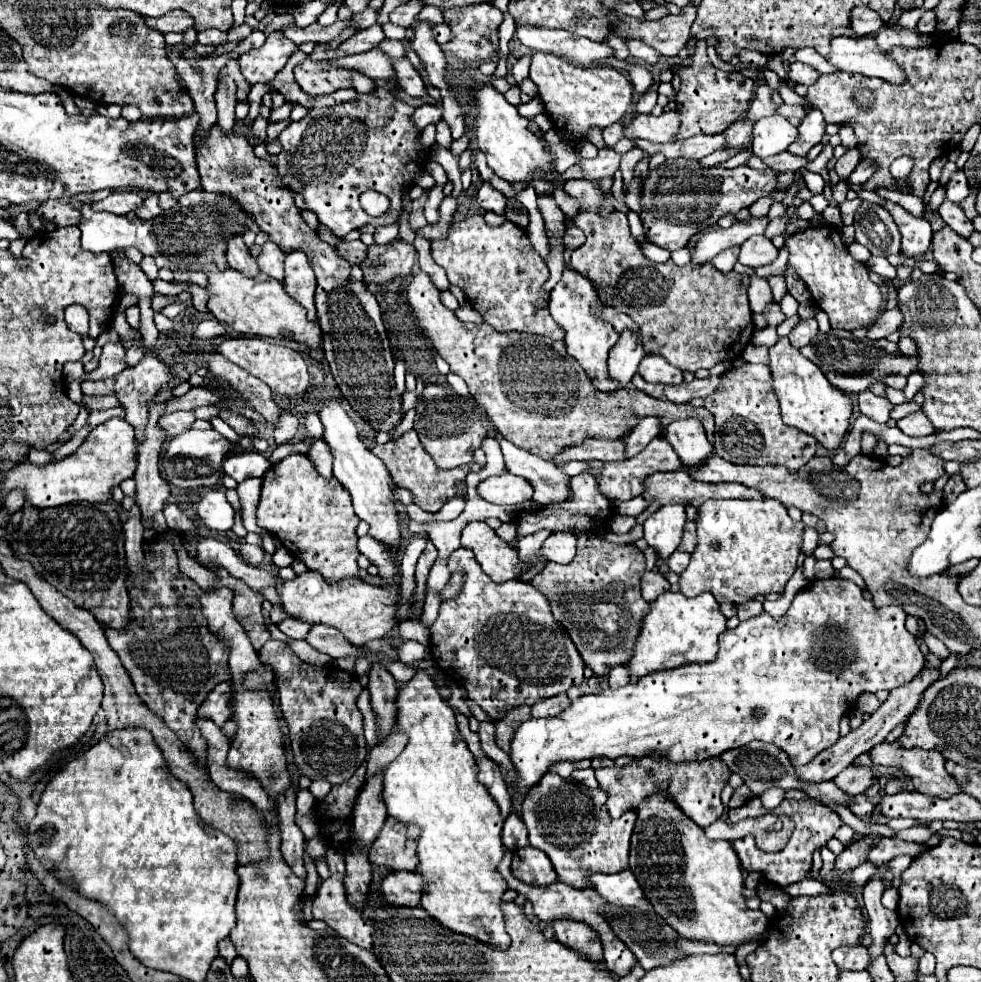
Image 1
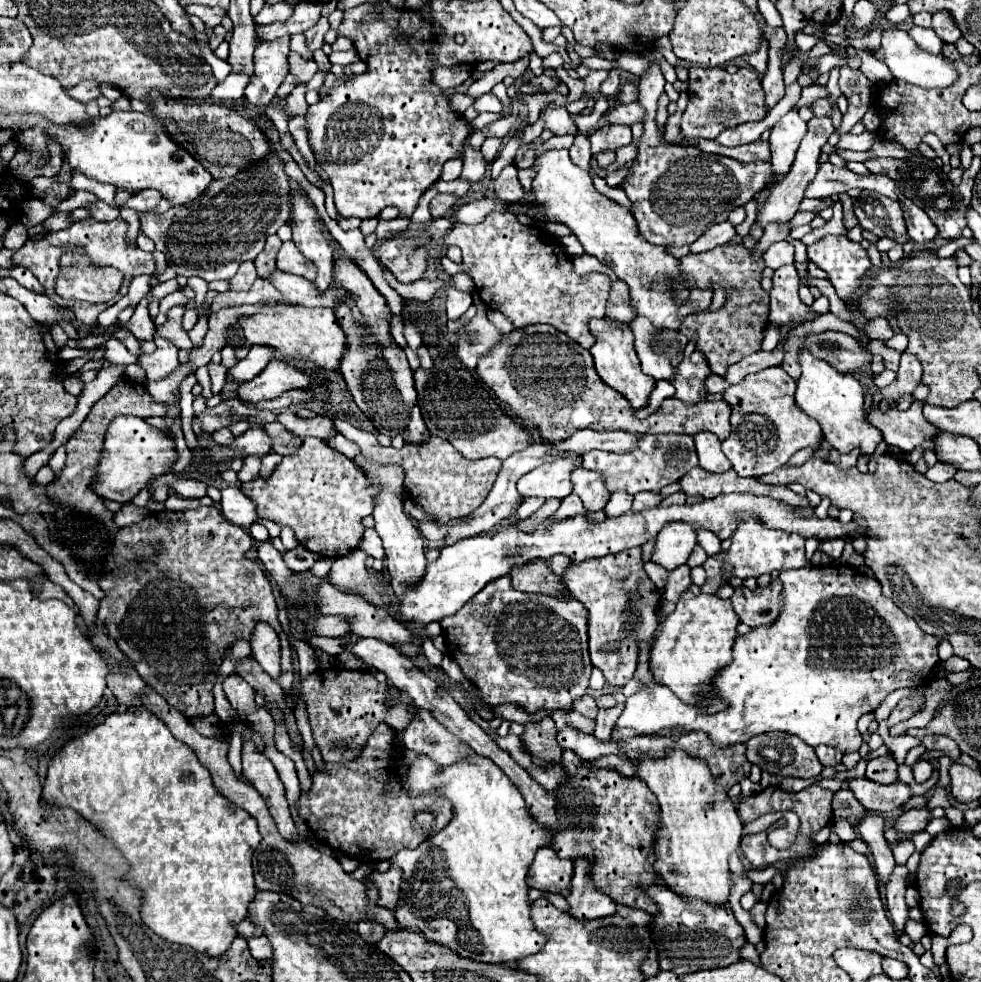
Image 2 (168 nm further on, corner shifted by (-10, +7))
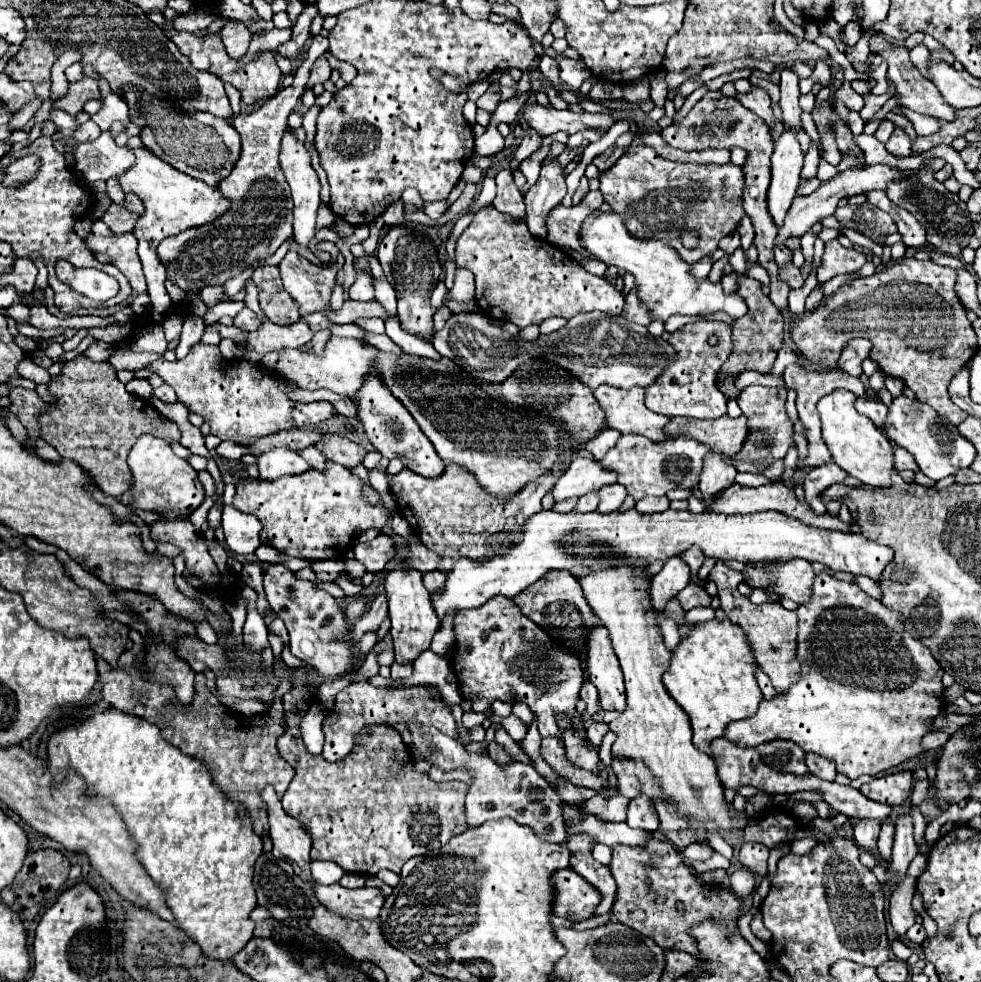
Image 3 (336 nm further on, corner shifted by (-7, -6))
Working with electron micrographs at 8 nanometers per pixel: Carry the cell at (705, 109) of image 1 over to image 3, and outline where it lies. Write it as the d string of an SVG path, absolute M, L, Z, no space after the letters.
M709 91L701 101L697 101L697 105L689 111L689 115L681 123L665 127L661 131L661 137L671 147L677 147L677 149L683 149L683 151L723 149L723 147L733 147L733 145L739 145L747 151L747 161L742 167L745 177L743 209L751 217L751 223L753 223L753 229L755 229L753 243L759 251L759 263L769 271L769 299L781 313L785 313L787 295L789 295L791 287L777 279L777 263L771 259L773 239L777 235L777 225L775 225L775 221L773 221L773 217L769 215L769 209L767 209L767 189L769 189L769 181L771 181L769 159L771 159L771 153L773 153L773 141L771 141L771 135L769 135L769 125L761 117L757 117L753 111L743 107L735 97L727 97L721 91Z

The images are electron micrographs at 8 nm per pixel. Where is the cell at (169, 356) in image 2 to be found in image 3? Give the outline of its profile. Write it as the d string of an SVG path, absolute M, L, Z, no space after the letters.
M163 383L161 387L157 387L157 389L153 391L153 395L159 397L161 401L165 401L165 403L173 403L173 401L177 401L175 391L173 391L173 387L171 387L169 383Z

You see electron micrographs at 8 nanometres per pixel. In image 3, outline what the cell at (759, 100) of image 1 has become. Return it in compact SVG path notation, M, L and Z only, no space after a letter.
M847 81L835 91L833 101L841 101L845 107L849 107L849 109L853 109L853 111L861 111L861 107L863 107L863 97L857 95L857 93L849 87Z

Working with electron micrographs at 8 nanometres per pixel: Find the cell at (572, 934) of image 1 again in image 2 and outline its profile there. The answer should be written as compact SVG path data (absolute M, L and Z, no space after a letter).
M584 858L574 862L572 892L566 900L570 902L570 914L576 920L594 920L616 914L616 902L604 892L596 890L592 878L588 878L588 862L584 862Z

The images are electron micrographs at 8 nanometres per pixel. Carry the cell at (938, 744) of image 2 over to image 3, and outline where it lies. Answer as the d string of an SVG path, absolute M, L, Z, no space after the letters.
M916 780L911 792L910 801L913 805L919 806L926 798L929 790L929 780Z

